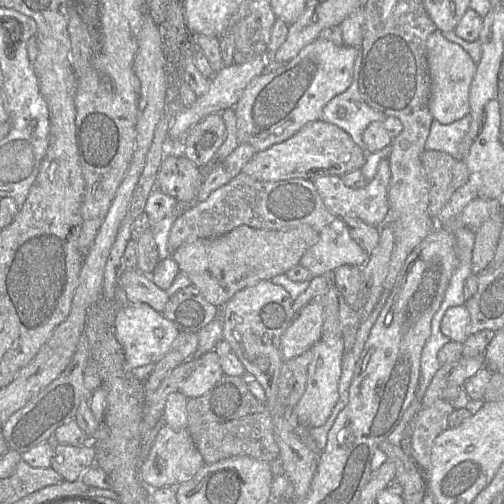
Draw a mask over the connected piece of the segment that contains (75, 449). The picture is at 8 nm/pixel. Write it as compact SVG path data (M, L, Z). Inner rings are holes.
M91 443L84 446L57 444L51 460L51 468L64 481L75 482L90 467L95 465L95 449Z

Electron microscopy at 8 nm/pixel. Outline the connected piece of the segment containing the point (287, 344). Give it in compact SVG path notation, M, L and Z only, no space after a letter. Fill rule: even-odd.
M332 275L313 276L307 289L293 301L293 317L280 340L284 361L310 350L322 336L326 295Z

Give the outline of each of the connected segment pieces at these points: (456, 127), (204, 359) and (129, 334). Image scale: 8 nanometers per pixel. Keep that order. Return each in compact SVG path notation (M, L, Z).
M469 113L451 124L441 124L433 120L425 142L425 150L445 152L457 160L462 160L461 144L470 127Z
M214 350L196 360L194 370L181 385L179 391L187 398L205 395L223 377L219 357Z
M146 304L123 305L116 317L115 327L116 338L124 349L126 365L130 371L157 363L172 349L180 333L172 321Z

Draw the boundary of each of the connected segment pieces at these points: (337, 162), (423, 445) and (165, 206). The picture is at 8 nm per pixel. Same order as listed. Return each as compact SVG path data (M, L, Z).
M317 120L306 124L289 139L257 152L243 167L241 173L264 182L342 176L347 172L361 169L365 164L367 153L364 146L357 145L350 135L339 127Z
M439 399L430 407L421 408L413 418L412 458L423 472L430 467L434 439L448 429L448 418L453 411L451 403Z
M155 188L147 200L144 212L149 218L149 230L153 232L159 259L171 257L169 235L174 222L179 217L179 201Z

